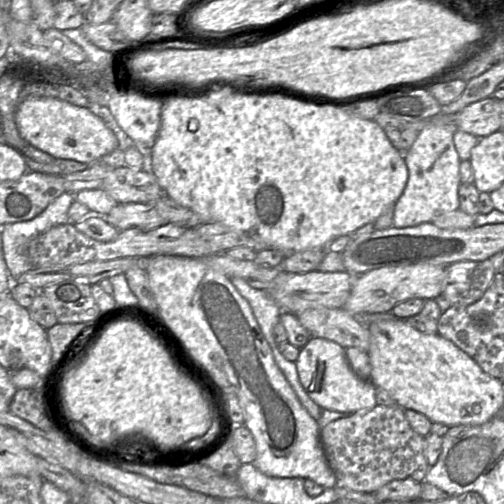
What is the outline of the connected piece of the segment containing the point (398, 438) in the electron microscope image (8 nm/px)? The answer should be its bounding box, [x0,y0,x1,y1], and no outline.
[321,405,430,492]

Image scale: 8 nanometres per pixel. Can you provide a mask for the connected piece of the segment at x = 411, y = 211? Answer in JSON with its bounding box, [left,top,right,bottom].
[393,124,460,228]

